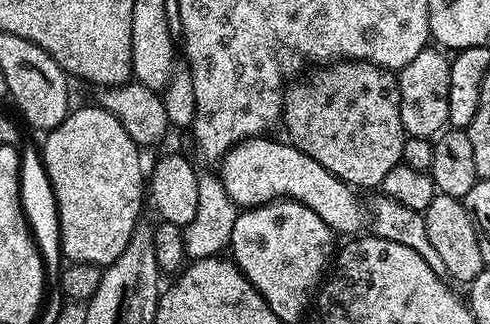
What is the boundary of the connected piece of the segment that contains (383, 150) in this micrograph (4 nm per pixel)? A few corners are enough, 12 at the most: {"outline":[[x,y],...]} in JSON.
{"outline":[[335,61],[285,89],[288,140],[358,190],[401,164],[398,74]]}

